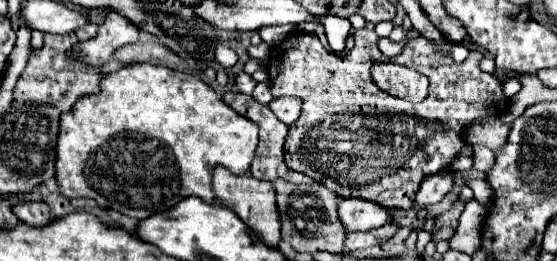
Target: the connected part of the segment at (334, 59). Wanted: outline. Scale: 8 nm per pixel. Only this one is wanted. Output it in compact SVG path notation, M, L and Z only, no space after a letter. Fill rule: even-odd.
M371 30L355 32L355 46L345 56L335 56L325 50L321 40L315 34L293 34L283 40L279 46L271 48L271 56L267 62L271 94L279 96L295 96L303 100L301 116L289 126L285 138L285 164L287 168L301 172L315 182L327 186L331 192L341 198L361 198L375 202L387 210L401 208L409 210L415 202L415 194L423 182L423 178L445 170L463 146L463 128L483 116L501 116L507 108L507 98L503 94L503 84L493 78L493 74L481 72L479 62L483 54L473 50L467 60L455 64L451 56L443 56L435 52L435 42L425 38L407 40L401 54L389 58L389 62L397 62L401 66L419 70L429 78L429 96L421 104L411 104L407 100L391 98L383 94L371 82L371 66L375 62L385 62L387 56L377 48L377 34Z

